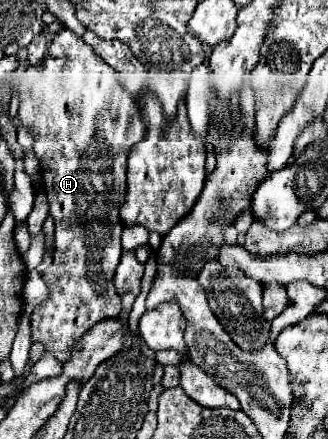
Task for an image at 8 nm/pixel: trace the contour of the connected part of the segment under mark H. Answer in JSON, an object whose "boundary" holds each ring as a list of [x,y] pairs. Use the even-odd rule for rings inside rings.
{"boundary":[[[68,28],[54,34],[40,66],[28,66],[18,94],[18,116],[34,132],[34,154],[40,160],[50,216],[56,222],[52,266],[42,274],[50,294],[48,302],[30,316],[32,342],[42,342],[52,356],[66,362],[68,348],[78,344],[96,322],[114,318],[122,310],[112,276],[122,254],[120,208],[126,196],[126,158],[130,146],[144,138],[146,126],[138,98]]]}

